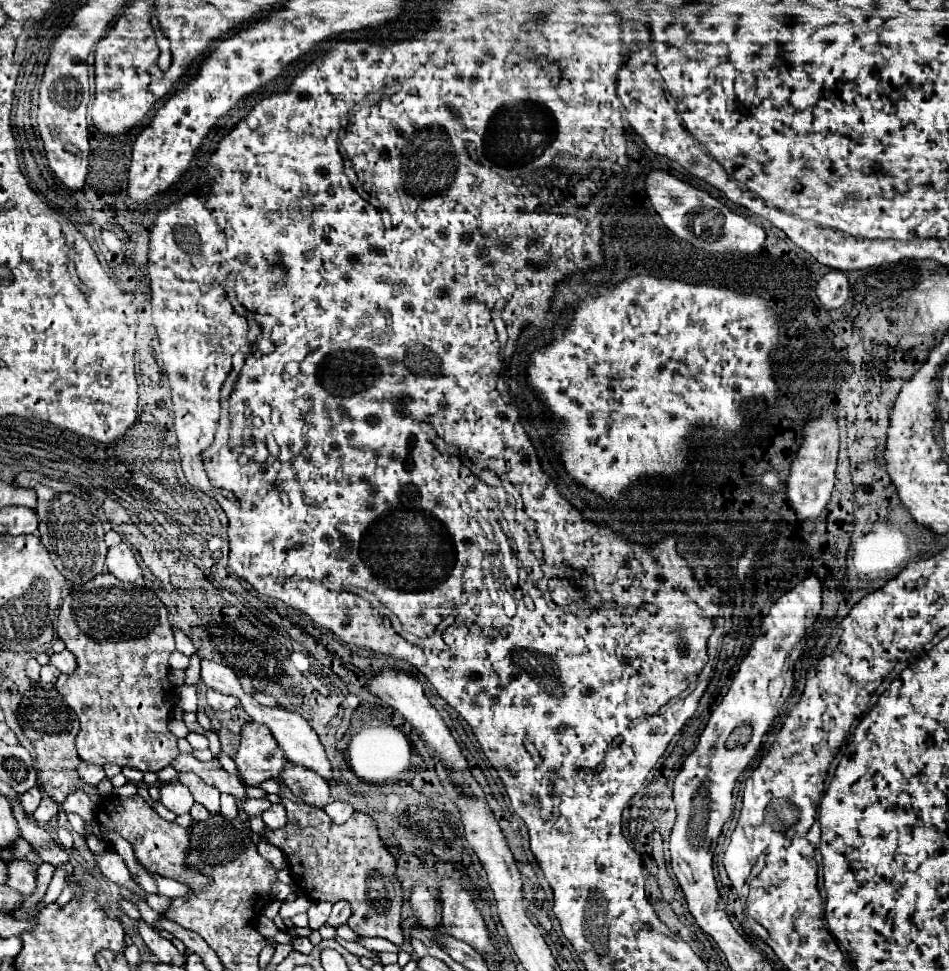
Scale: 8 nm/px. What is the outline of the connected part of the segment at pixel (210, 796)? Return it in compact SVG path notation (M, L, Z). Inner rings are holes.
M182 771L182 773L178 773L178 781L182 785L186 785L190 789L190 793L194 795L194 799L198 803L202 803L210 813L220 811L220 793L214 787L206 785L202 779L198 779L198 775L194 775L190 771Z

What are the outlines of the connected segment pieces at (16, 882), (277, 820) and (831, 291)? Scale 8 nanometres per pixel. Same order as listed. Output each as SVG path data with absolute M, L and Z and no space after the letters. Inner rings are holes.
M20 857L8 861L6 865L8 865L6 885L10 889L16 889L24 899L32 897L34 891L36 891L36 871L38 871L38 865L30 863L26 859L20 859Z
M278 803L278 805L272 805L268 811L264 811L264 813L262 813L262 819L264 819L266 827L272 829L272 831L282 829L282 827L286 827L286 823L288 823L286 809L284 809L280 803Z
M842 271L826 273L816 285L816 295L826 309L842 307L848 299L848 291L848 279Z

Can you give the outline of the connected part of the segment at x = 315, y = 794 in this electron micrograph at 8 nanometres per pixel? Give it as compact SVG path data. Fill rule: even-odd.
M290 763L290 767L286 767L286 771L282 773L282 781L296 797L312 807L322 809L326 803L330 803L328 781L302 765Z

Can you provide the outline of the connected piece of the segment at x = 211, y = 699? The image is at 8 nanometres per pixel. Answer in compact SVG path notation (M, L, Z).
M206 691L206 699L208 699L208 705L216 711L230 711L232 707L238 705L238 699L230 697L230 695L222 695L222 693L216 693L216 691Z

